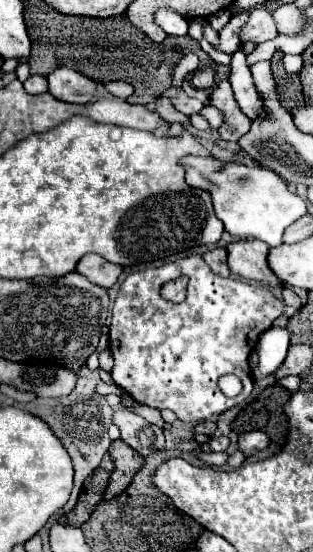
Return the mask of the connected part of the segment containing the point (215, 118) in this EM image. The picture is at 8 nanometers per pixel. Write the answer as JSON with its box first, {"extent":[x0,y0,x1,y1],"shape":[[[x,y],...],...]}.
{"extent":[201,104,225,130],"shape":[[[207,104],[207,106],[201,110],[201,114],[209,120],[209,124],[211,124],[211,128],[213,128],[213,130],[221,128],[221,124],[223,124],[223,120],[225,120],[223,112],[221,112],[221,110],[217,110],[217,108],[215,108],[215,106],[211,106],[211,104]]]}

